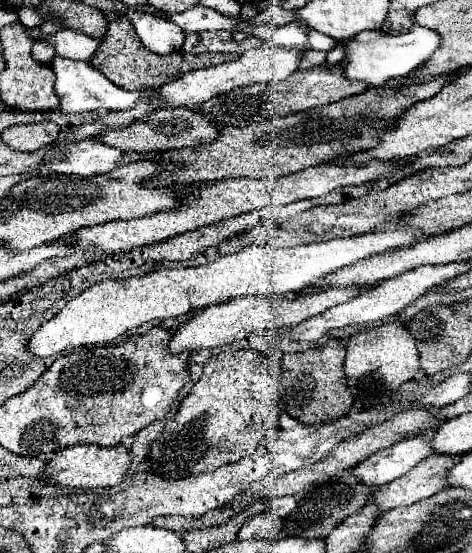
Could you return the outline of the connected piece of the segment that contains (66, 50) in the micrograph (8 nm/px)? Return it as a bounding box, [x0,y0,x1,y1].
[28,29,98,61]

